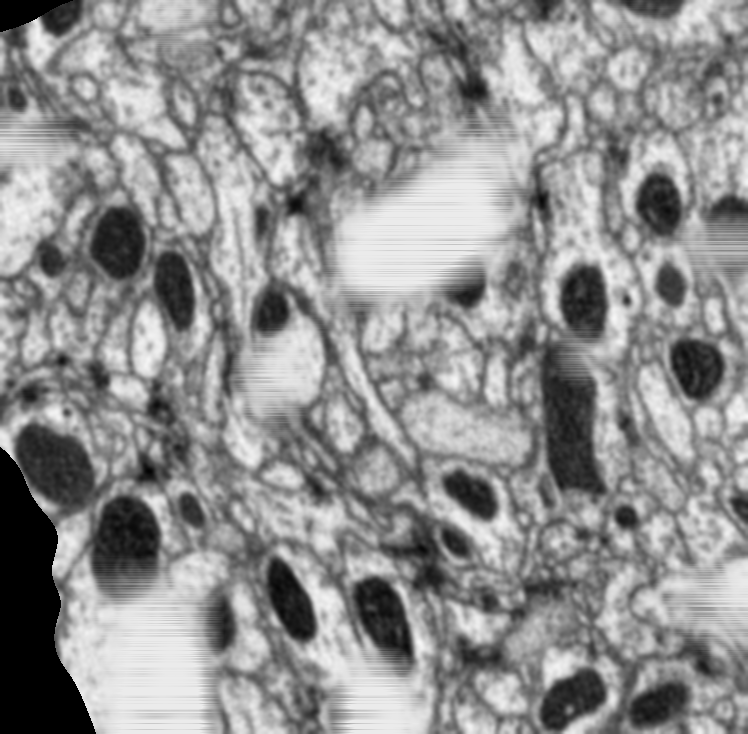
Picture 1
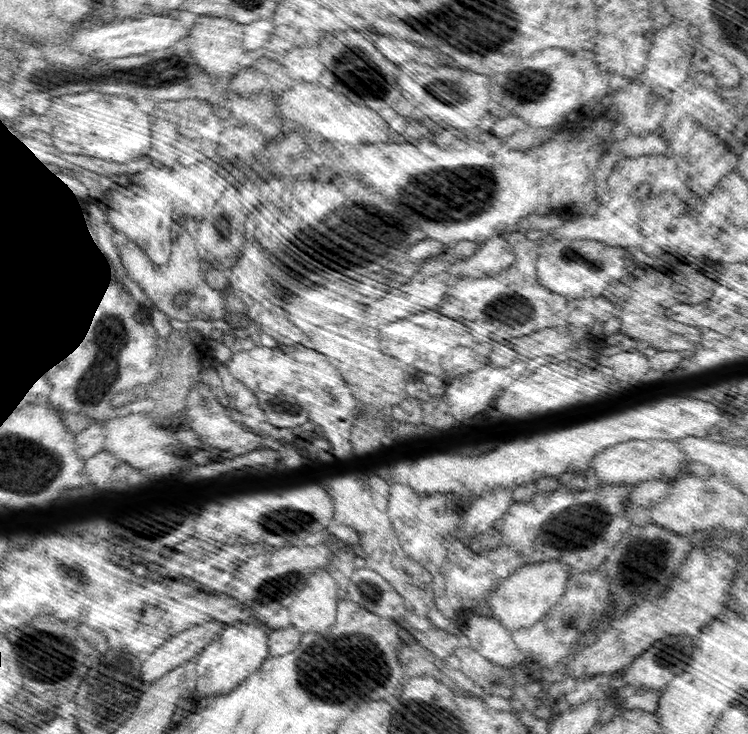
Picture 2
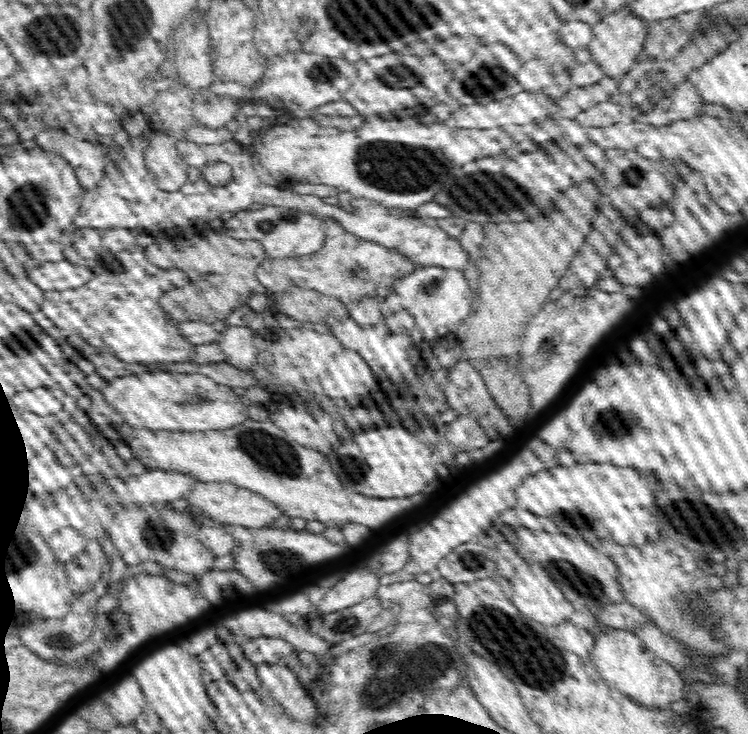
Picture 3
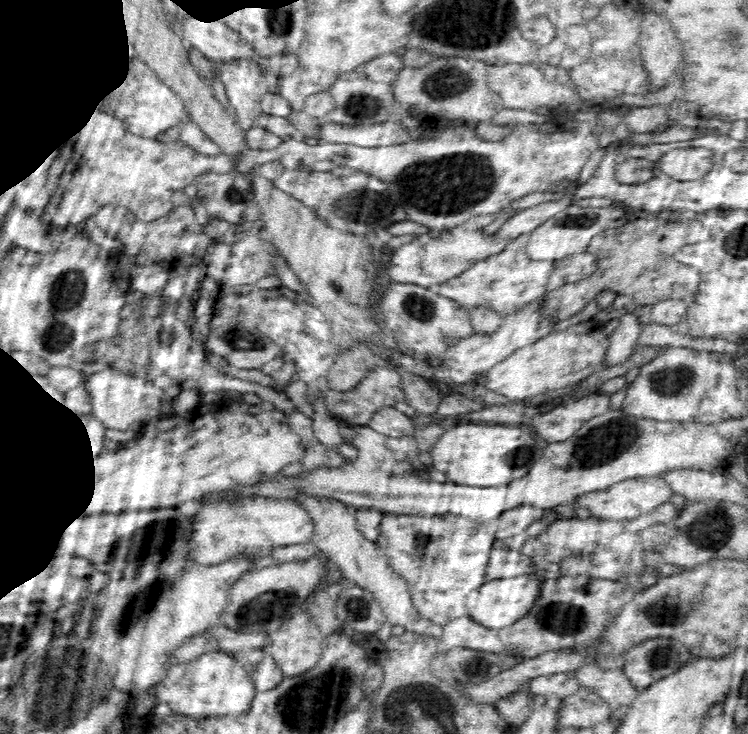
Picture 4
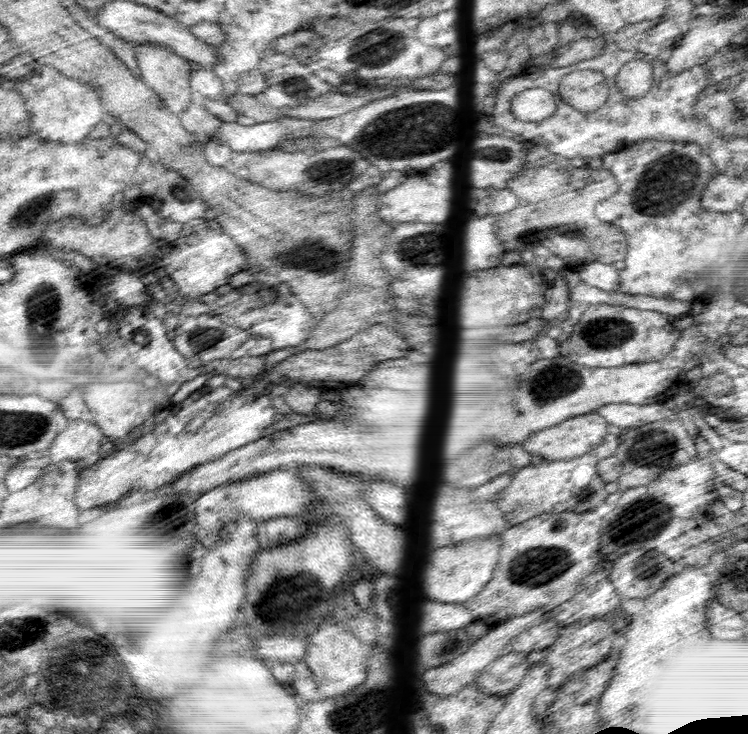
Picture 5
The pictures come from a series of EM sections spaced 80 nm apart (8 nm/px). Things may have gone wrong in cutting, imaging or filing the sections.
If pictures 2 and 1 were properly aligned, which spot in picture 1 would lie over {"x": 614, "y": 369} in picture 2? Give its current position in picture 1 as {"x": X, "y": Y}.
{"x": 365, "y": 175}

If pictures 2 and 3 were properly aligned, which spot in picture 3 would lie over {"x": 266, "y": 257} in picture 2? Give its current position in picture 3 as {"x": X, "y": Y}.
{"x": 579, "y": 202}

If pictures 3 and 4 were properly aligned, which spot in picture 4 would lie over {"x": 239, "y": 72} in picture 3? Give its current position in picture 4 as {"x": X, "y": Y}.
{"x": 606, "y": 81}

